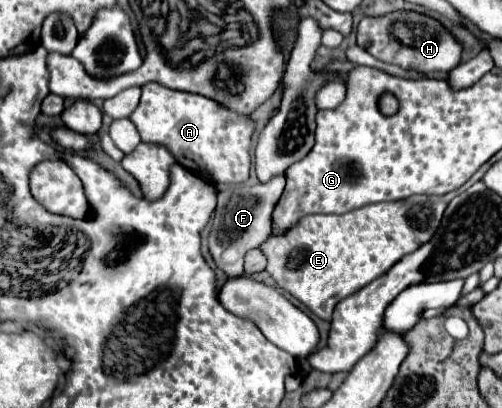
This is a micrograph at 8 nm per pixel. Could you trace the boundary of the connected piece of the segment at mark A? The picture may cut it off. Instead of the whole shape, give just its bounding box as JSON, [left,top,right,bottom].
[130,82,256,184]

